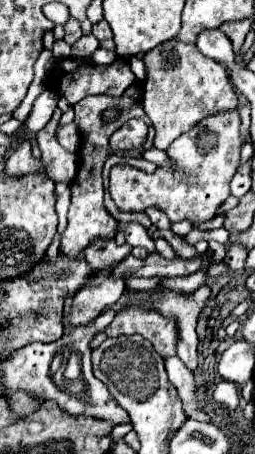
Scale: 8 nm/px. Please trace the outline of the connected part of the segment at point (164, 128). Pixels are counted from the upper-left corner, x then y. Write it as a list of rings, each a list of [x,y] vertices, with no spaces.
[[[163,42],[143,58],[149,78],[143,84],[143,110],[151,118],[155,128],[155,146],[167,150],[167,146],[191,130],[191,126],[199,124],[203,118],[235,110],[237,94],[227,74],[227,68],[219,62],[205,58],[197,46],[183,42]]]

